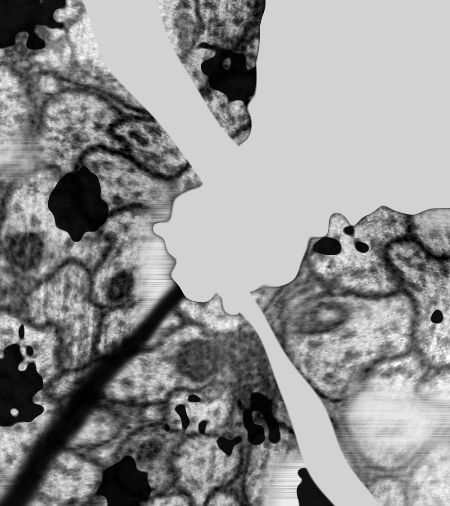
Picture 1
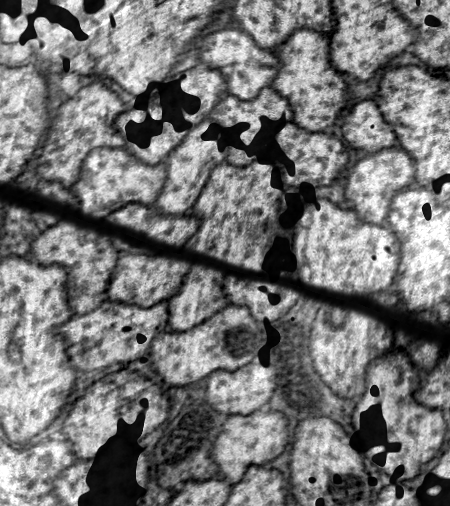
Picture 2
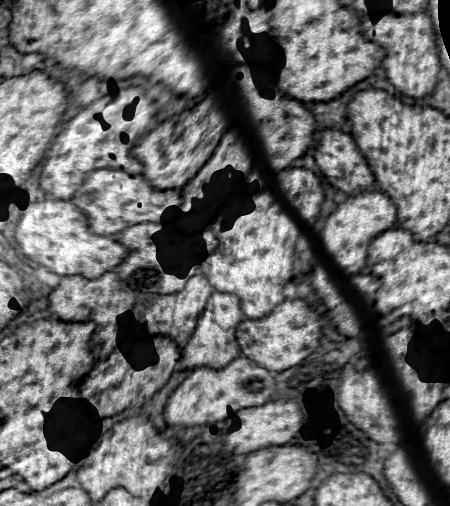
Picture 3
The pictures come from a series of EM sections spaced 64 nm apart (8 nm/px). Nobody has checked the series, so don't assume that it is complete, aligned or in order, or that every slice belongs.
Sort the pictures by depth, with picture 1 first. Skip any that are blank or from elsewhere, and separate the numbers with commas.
1, 2, 3

